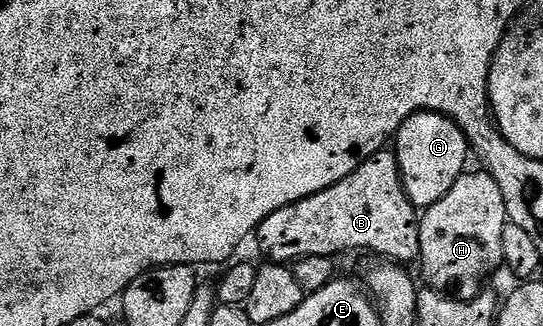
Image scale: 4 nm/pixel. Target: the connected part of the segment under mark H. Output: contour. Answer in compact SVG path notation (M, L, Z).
M467 171L463 173L456 183L452 183L452 191L444 195L436 203L432 203L421 214L418 222L420 231L420 245L418 261L422 265L422 273L426 276L425 284L438 293L453 295L464 301L471 301L479 293L483 292L482 280L489 273L494 273L502 265L501 236L504 235L506 220L506 208L504 207L504 195L500 195L500 187L496 187L496 179L485 171Z

